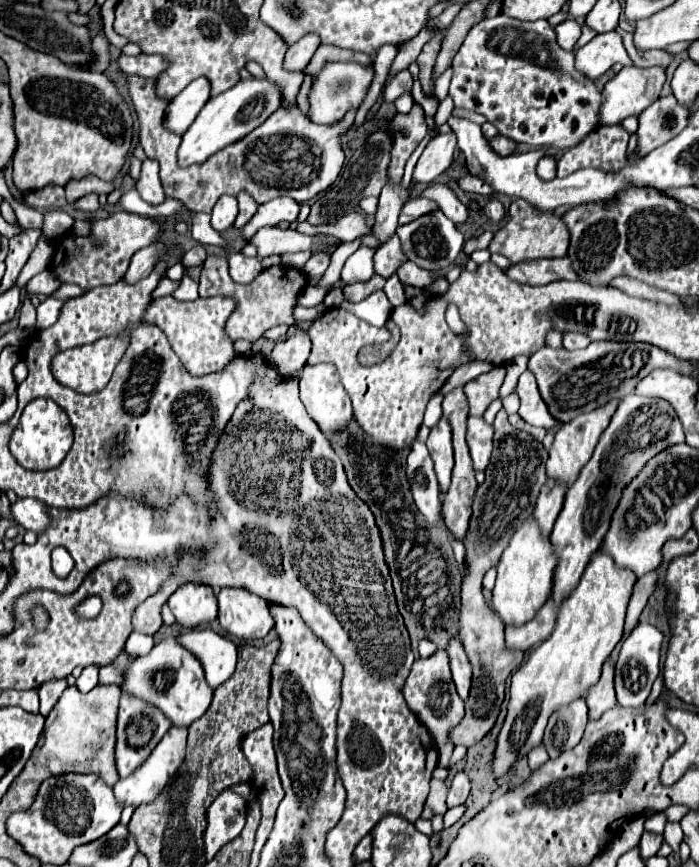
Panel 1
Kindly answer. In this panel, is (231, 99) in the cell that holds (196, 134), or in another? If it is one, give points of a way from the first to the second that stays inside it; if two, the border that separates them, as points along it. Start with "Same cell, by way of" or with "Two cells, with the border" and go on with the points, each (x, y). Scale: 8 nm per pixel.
Same cell, by way of (211, 127)

